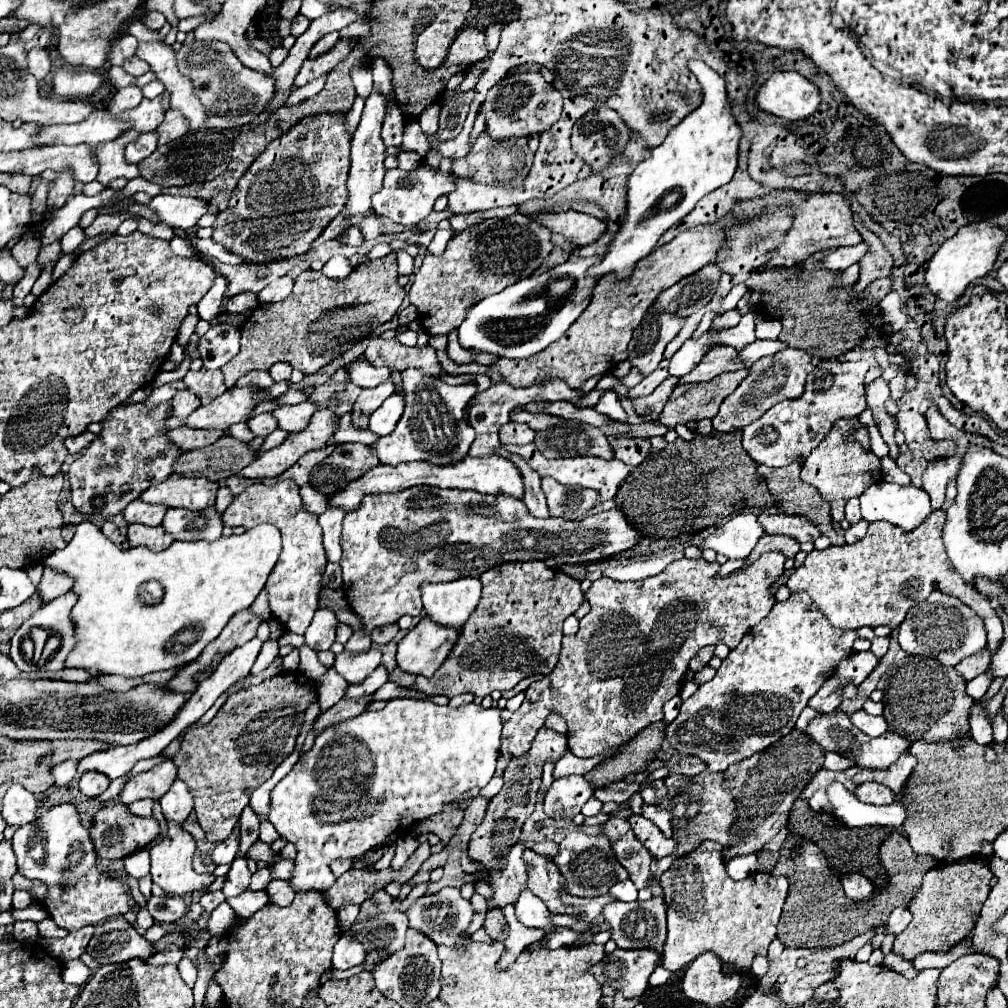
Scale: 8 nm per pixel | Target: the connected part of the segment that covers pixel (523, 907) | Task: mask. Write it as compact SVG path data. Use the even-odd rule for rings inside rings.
M524 890L516 902L516 916L524 926L540 928L546 934L552 934L556 926L550 922L550 912L540 898L536 898L530 890Z

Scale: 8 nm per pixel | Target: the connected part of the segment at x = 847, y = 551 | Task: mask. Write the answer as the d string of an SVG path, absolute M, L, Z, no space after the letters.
M934 510L916 530L900 530L898 526L890 524L890 522L872 522L868 526L866 538L862 538L856 544L844 544L844 546L830 546L826 550L812 550L806 558L806 562L796 568L790 578L788 578L788 588L792 592L796 590L806 590L814 604L826 614L826 618L832 622L832 626L836 628L862 628L862 626L884 626L890 624L892 628L898 628L900 622L904 620L904 614L918 602L922 602L924 598L928 598L928 594L932 590L940 590L944 594L956 596L960 598L966 606L972 606L986 622L986 630L988 630L988 650L992 654L996 654L996 650L1000 648L1000 640L1004 638L1004 630L1002 630L1002 622L996 616L994 608L990 608L990 600L984 598L974 584L968 584L960 578L960 574L956 572L956 568L952 566L952 562L946 556L946 548L944 548L944 540L942 540L942 528L946 522L946 512Z

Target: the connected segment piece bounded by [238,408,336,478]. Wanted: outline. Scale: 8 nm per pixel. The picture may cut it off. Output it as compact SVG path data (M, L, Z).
M334 408L318 410L312 416L306 430L288 434L284 444L260 454L252 464L248 464L244 470L240 470L238 476L242 476L242 478L274 478L274 476L280 476L290 466L294 466L304 454L324 448L334 432L332 416L336 416Z

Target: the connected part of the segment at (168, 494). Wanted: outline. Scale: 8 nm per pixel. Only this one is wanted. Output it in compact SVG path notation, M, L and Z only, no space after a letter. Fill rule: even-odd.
M172 474L162 484L144 490L140 500L150 504L166 504L170 508L204 510L216 504L218 488L220 484L208 478L186 478L180 474Z

